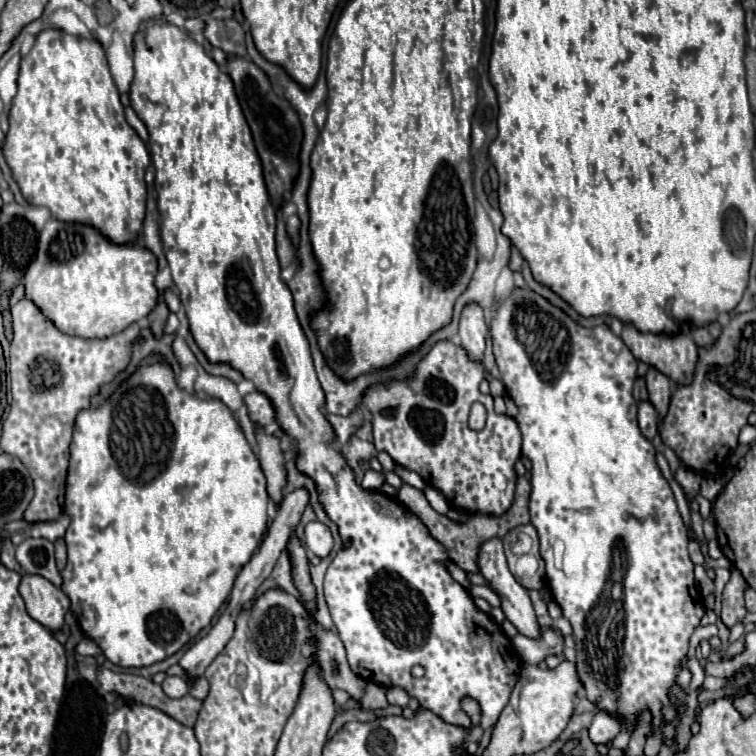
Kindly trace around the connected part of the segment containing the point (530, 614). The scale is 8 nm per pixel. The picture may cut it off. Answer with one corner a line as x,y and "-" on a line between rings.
498,537
494,539
488,539
480,545
478,549
478,569
480,573
484,575
488,587
500,597
500,607
506,615
508,621
512,621
512,625
526,637
538,637
540,633
540,627
538,627
538,621
536,621
536,615
534,615
534,609
532,609
532,603
530,603
530,597
528,597
528,591
514,579
514,575
510,573
508,569
508,563
506,563
506,555
504,555
504,549
502,549
502,541

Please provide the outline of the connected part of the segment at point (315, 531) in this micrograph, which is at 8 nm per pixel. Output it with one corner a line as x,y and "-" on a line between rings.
310,521
306,525
304,541
306,541
308,551
316,553
318,557
328,557
330,551
332,551
332,545
334,545
330,529
324,523
320,523
320,521

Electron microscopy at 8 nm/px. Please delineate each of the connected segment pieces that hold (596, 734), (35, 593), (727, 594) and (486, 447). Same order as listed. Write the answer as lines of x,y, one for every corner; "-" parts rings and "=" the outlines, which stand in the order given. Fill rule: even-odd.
598,711
590,725
590,739
594,743
610,743
622,731
622,727
624,721
620,717
610,715
608,711
=
24,573
20,579
20,595
26,601
30,617
42,623
48,631
58,631
64,625
64,615
70,607
70,599
60,587
52,585
40,575
=
732,569
730,581
724,587
722,593
722,609
720,617
728,627
732,627
736,621
744,619
746,607
744,607
744,589
746,581
738,569
=
438,341
416,365
416,371
402,381
370,385
362,395
362,407
372,415
372,431
374,431
374,447
376,451
386,451
394,463
416,471
428,485
440,489
448,503
456,509
464,509
470,513
490,513
502,515
514,501
516,487
516,471
514,465
520,459
522,437
518,423
508,415
498,415
492,405
490,395
482,395
478,391
480,381
486,377
484,365
480,361
470,359
462,345
452,341
-
474,401
480,401
486,411
486,427
482,431
468,429
468,413

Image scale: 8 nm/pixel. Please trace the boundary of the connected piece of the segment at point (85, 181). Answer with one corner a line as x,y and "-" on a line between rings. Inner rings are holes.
44,29
36,35
36,43
30,49
30,53
26,57
22,57
20,61
20,73
18,73
18,93
12,99
10,105
10,113
8,113
8,133
4,137
4,145
2,145
2,153
4,159
12,171
14,181
18,183
22,195
26,197
28,203
32,205
46,205
52,211
52,217
58,217
60,221
86,221
88,225
94,225
102,235
110,237
110,241
114,243
130,243
136,241
144,223
144,215
146,215
146,183
144,183
144,175
146,169
150,165
150,153
146,149
146,145
142,143
142,139
138,137
138,133
126,123
124,119
124,107
120,103
120,95
116,89
116,83
110,75
108,69
108,59
106,59
106,51
102,47
102,43
94,37
78,37
78,35
70,35
66,31
60,29

